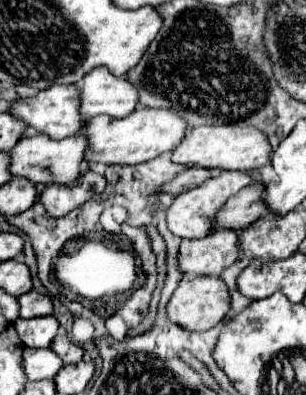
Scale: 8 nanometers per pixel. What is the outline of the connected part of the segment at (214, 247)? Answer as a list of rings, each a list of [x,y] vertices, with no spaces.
[[[216,230],[202,240],[182,240],[178,266],[182,274],[220,276],[236,258],[240,258],[238,234],[234,230]]]

